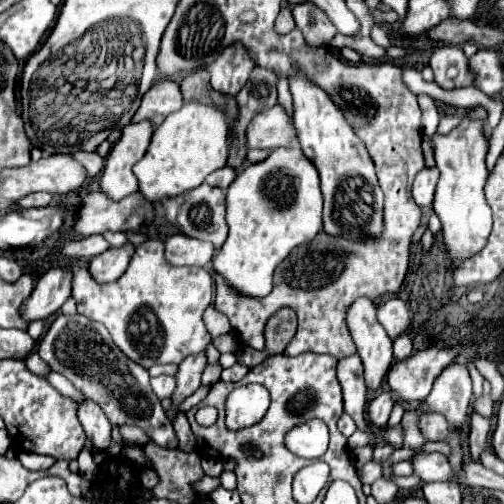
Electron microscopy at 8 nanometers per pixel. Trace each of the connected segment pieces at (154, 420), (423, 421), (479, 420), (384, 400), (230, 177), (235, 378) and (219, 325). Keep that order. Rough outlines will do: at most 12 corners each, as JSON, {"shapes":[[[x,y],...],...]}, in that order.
{"shapes":[[[57,316],[37,354],[111,424],[175,448],[149,384],[105,326]],[[423,414],[419,430],[427,440],[449,438],[443,414]],[[473,410],[469,422],[469,452],[479,458],[491,450],[489,418]],[[381,392],[369,404],[369,420],[387,426],[395,400]],[[231,166],[209,174],[207,184],[227,190],[237,170]],[[243,364],[223,370],[221,380],[239,382],[247,372]],[[215,306],[205,310],[203,322],[213,338],[231,332],[225,314]]]}

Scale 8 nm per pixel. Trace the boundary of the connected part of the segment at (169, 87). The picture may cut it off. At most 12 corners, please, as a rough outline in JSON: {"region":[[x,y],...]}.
{"region":[[157,80],[143,96],[133,122],[159,126],[183,106],[175,80]]}

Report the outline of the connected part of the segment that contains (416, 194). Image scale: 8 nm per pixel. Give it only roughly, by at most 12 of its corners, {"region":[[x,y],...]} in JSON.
{"region":[[423,168],[413,182],[413,200],[431,206],[439,170]]}

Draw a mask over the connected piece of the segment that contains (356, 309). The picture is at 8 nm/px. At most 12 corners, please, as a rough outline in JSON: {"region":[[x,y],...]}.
{"region":[[355,300],[347,324],[363,360],[367,392],[377,392],[393,362],[375,304]]}

